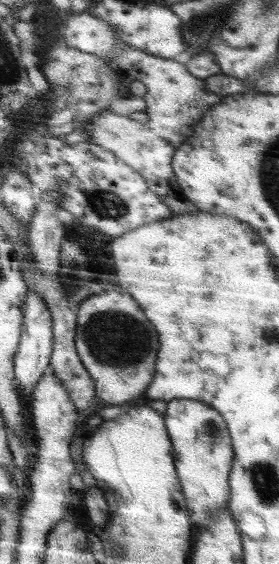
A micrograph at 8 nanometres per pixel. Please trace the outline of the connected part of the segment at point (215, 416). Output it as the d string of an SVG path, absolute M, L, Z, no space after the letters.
M175 399L168 403L167 426L175 442L176 463L195 527L206 530L212 514L231 504L231 473L235 468L236 448L224 414L207 402Z

